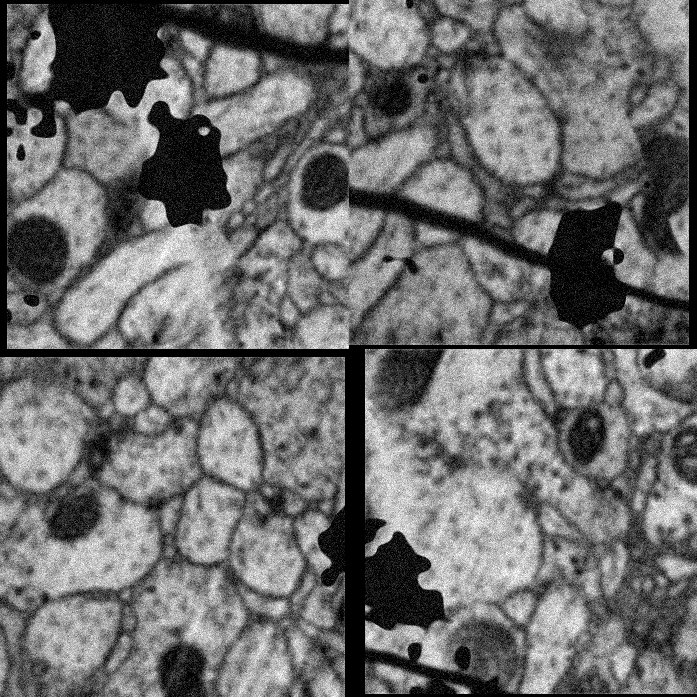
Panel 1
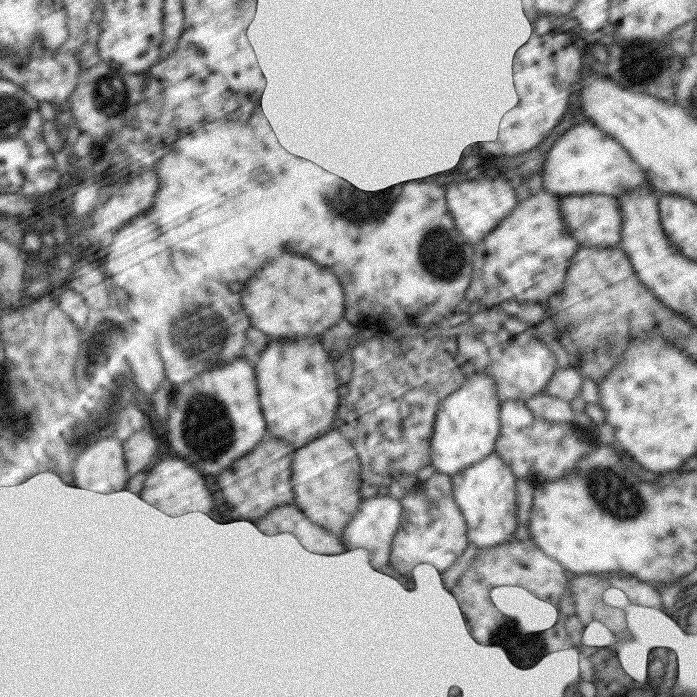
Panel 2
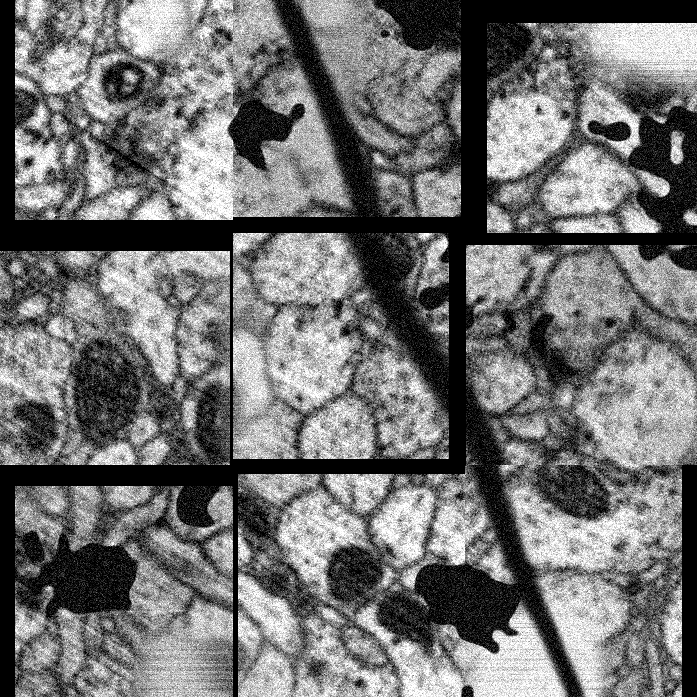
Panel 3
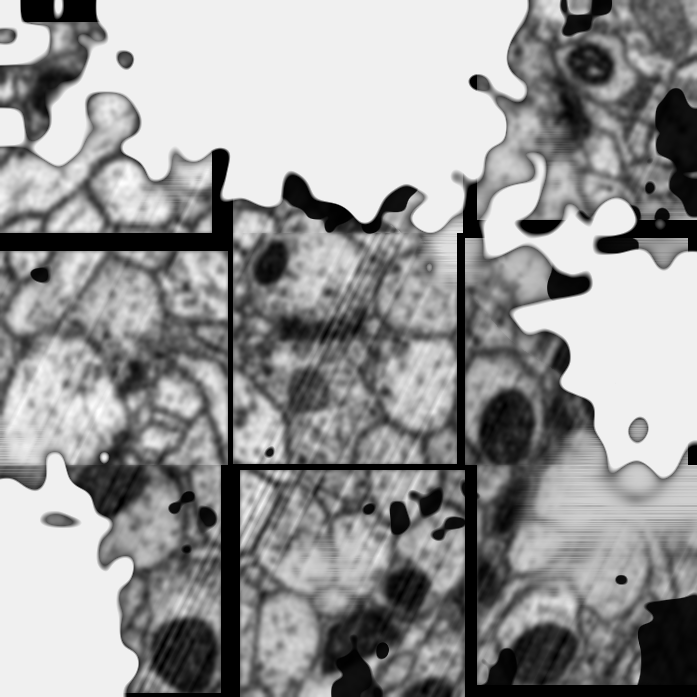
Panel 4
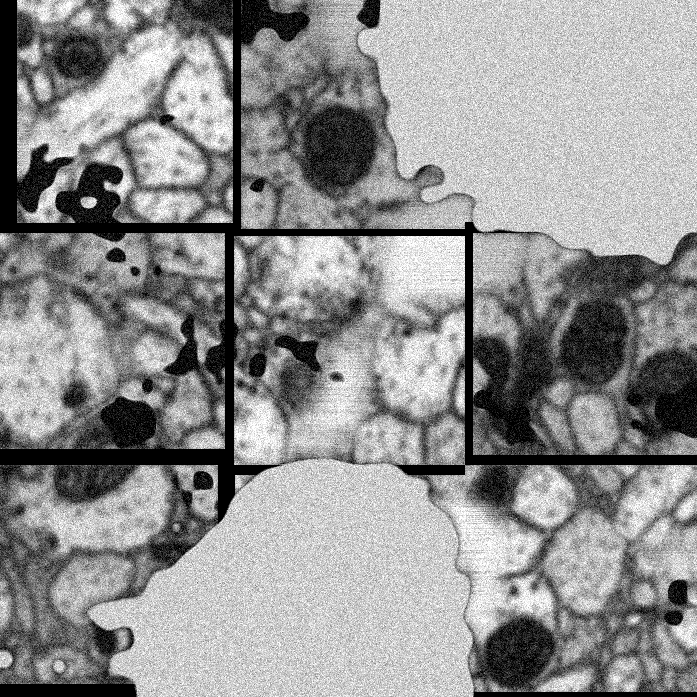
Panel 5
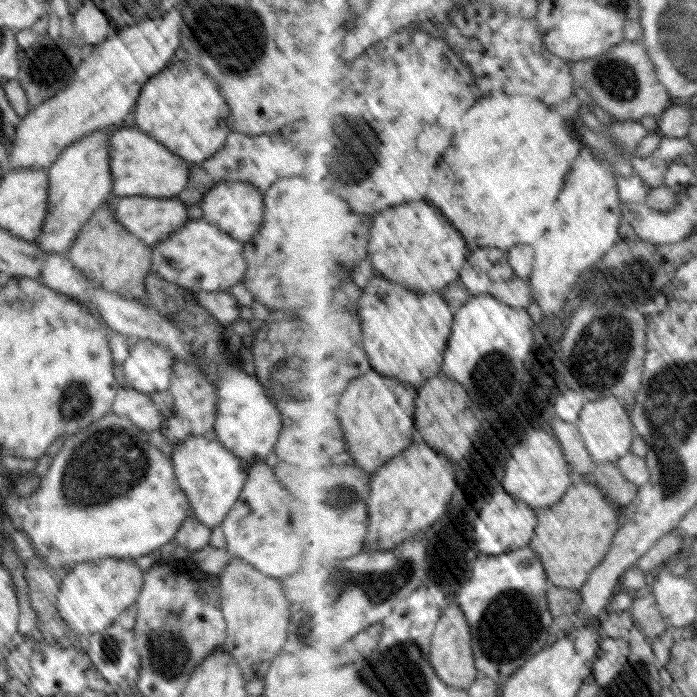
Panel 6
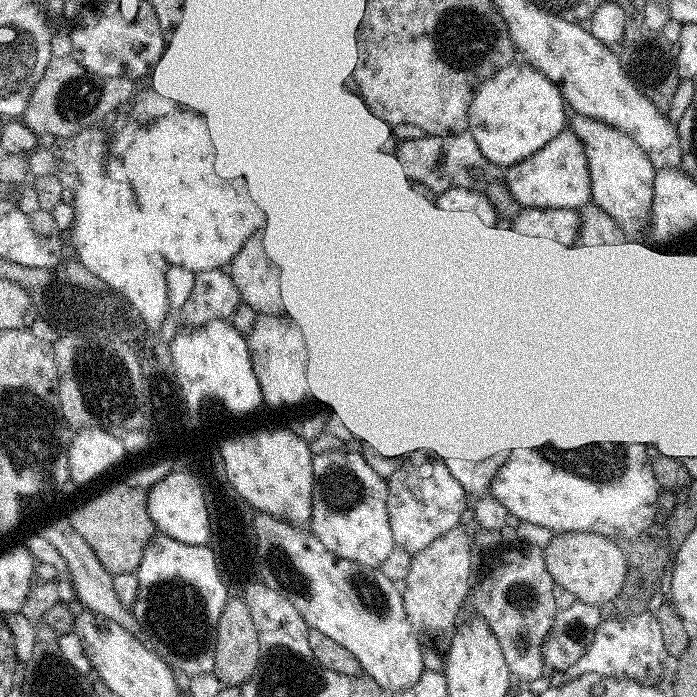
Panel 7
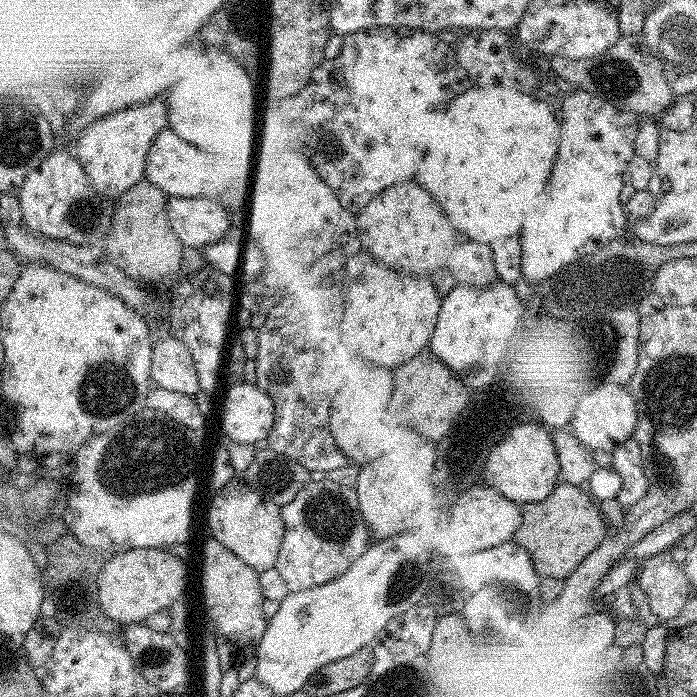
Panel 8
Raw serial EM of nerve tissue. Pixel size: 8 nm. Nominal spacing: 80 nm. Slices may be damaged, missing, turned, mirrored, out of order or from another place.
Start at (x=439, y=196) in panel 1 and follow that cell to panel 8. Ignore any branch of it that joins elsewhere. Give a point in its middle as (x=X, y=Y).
(x=173, y=166)

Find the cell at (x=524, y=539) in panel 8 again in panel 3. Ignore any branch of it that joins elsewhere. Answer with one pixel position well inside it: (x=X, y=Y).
(x=142, y=589)

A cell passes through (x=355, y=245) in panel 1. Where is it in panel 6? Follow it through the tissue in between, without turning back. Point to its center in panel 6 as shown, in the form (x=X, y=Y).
(x=20, y=202)

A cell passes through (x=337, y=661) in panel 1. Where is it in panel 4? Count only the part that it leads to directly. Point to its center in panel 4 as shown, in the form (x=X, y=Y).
(x=400, y=668)

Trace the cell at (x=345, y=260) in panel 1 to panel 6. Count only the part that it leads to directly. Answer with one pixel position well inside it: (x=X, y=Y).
(x=676, y=597)

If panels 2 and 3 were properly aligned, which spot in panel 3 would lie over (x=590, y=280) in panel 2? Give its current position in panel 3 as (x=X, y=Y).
(x=582, y=291)

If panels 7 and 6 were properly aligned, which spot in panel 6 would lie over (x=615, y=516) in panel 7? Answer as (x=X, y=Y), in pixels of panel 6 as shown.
(x=77, y=537)

